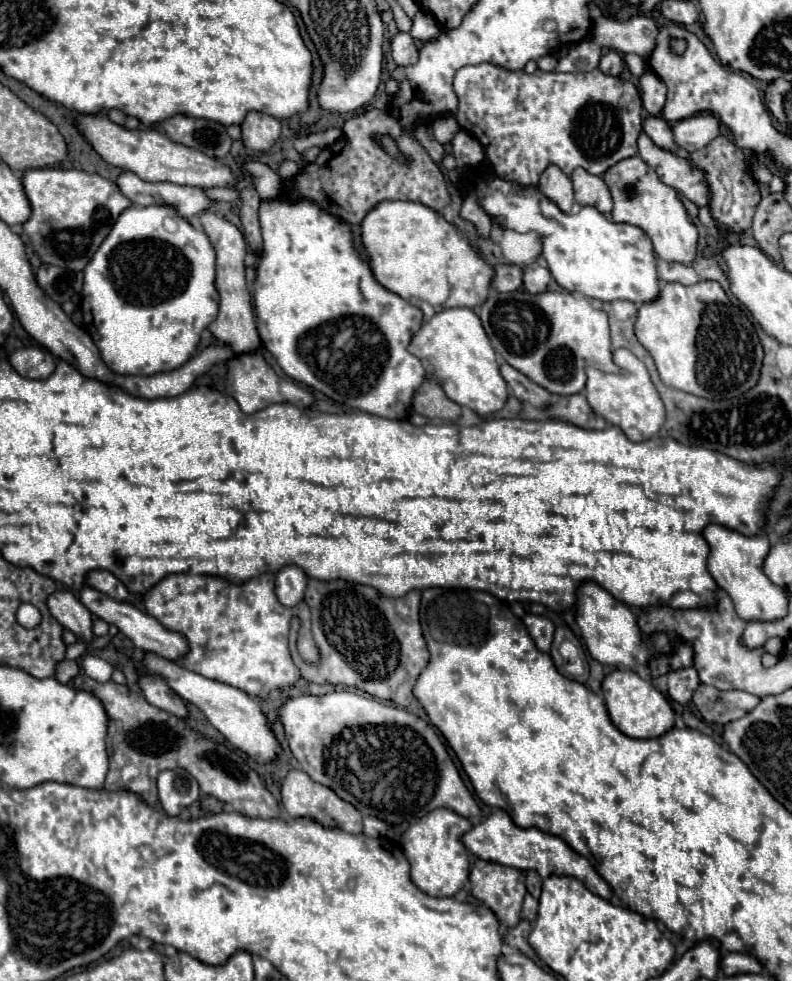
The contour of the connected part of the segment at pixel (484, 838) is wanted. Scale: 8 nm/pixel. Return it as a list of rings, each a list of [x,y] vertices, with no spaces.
[[[495,810],[487,820],[473,826],[463,836],[463,844],[475,856],[479,856],[479,858],[483,858],[487,862],[495,862],[495,864],[503,864],[503,866],[511,866],[511,868],[519,868],[519,870],[535,870],[535,872],[541,874],[541,878],[547,878],[549,874],[573,876],[573,878],[581,880],[599,898],[609,900],[613,896],[611,888],[595,872],[591,862],[587,858],[583,858],[581,854],[577,854],[565,840],[561,840],[559,836],[541,832],[539,828],[519,828],[519,826],[513,824],[511,816],[507,812],[503,812],[503,810]]]

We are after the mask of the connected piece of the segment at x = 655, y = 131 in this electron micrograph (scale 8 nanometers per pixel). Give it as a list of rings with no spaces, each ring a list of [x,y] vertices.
[[[649,116],[649,118],[643,122],[643,130],[645,130],[645,134],[647,134],[659,148],[673,152],[673,154],[679,156],[679,158],[689,158],[690,152],[687,152],[675,144],[671,126],[669,126],[665,120],[655,118],[655,116]]]

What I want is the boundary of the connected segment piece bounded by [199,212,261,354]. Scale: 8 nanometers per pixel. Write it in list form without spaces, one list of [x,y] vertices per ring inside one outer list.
[[[203,212],[199,216],[199,222],[201,222],[205,234],[209,236],[209,240],[217,252],[217,290],[219,290],[221,302],[219,302],[219,316],[215,318],[215,322],[211,322],[209,330],[219,342],[231,346],[231,350],[235,354],[253,352],[259,348],[261,340],[259,340],[257,326],[255,326],[251,294],[249,294],[247,284],[245,284],[245,266],[243,266],[243,258],[247,254],[245,238],[243,238],[239,228],[235,228],[231,222],[219,218],[213,212]]]

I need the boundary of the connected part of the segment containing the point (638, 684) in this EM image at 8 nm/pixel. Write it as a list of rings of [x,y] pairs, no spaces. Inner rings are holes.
[[[613,670],[603,678],[603,696],[611,722],[631,738],[657,738],[673,728],[675,714],[667,698],[633,670]]]

